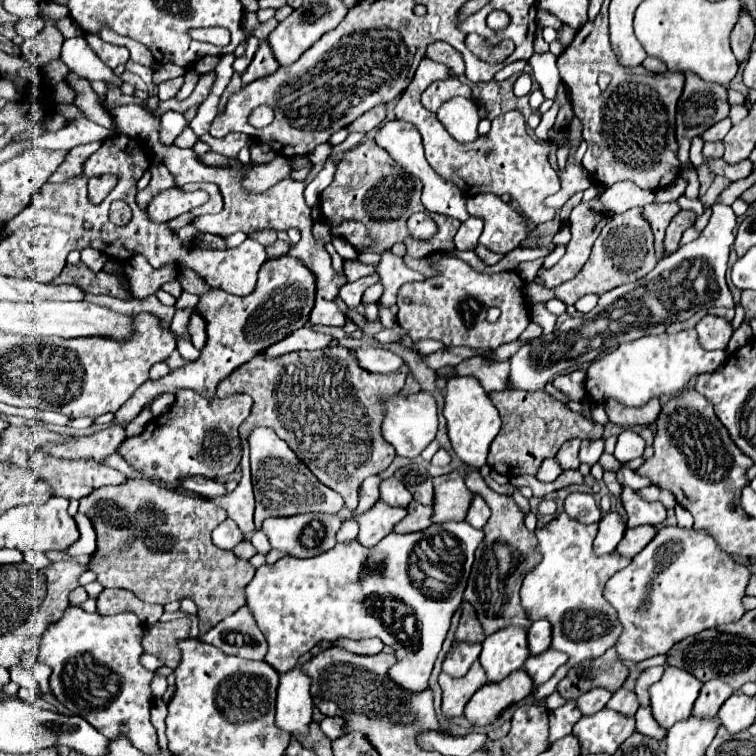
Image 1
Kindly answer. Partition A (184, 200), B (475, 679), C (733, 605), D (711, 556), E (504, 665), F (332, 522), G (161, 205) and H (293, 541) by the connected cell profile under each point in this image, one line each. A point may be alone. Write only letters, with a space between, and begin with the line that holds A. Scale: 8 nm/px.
A G
B
C D
E
F H

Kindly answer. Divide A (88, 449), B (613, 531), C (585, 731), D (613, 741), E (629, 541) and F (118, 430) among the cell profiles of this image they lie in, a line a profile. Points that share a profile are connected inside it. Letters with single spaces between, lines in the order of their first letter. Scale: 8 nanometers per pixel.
A F
B
C D
E

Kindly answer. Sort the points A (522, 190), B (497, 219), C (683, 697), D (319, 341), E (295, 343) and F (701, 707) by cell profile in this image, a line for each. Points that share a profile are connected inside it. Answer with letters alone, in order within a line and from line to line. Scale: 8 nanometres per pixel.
A
B
C
D E
F

